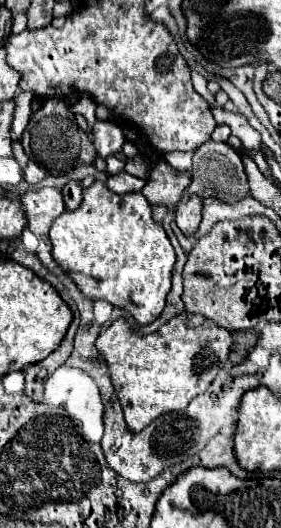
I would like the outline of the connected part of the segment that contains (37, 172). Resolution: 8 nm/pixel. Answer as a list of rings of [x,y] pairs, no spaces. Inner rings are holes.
[[[29,161],[29,165],[25,167],[25,181],[29,185],[37,185],[39,181],[43,181],[43,177],[45,177],[45,171],[39,165],[35,165],[33,161]]]

